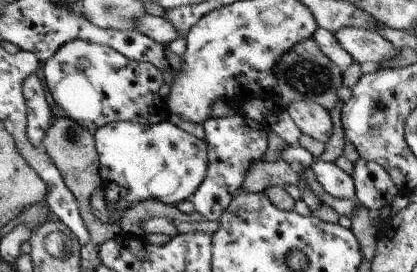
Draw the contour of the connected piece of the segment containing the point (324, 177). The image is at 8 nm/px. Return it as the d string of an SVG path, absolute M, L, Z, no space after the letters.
M319 158L310 166L311 173L320 188L333 198L354 200L354 184L349 175L346 175L333 163L325 163Z

